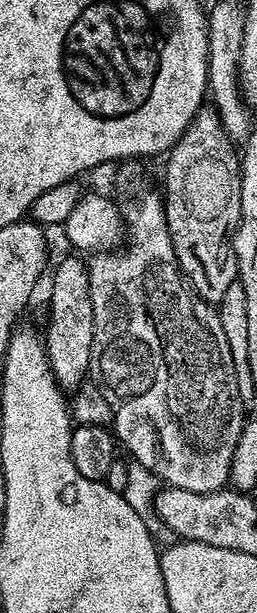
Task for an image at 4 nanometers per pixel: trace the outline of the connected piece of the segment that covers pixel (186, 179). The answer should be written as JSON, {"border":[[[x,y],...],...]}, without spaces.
{"border":[[[203,107],[168,152],[167,159],[162,193],[176,260],[194,292],[208,303],[218,305],[223,294],[238,279],[236,251],[232,245],[241,217],[241,158],[237,146],[221,125],[215,108]]]}

